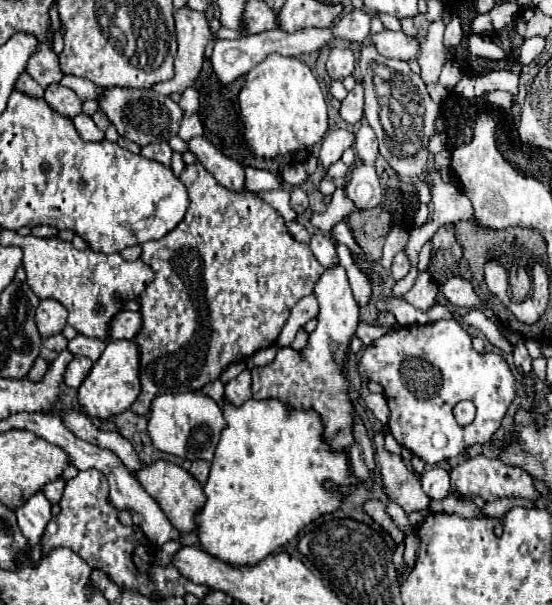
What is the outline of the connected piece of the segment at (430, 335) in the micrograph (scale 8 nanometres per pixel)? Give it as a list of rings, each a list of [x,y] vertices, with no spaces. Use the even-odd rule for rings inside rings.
[[[435,320],[421,326],[401,326],[365,346],[359,362],[361,378],[373,380],[383,386],[383,394],[389,404],[389,430],[391,436],[409,452],[419,456],[427,466],[435,466],[443,460],[463,454],[473,444],[487,444],[501,426],[501,420],[515,396],[515,378],[499,354],[479,354],[471,346],[469,334],[455,320]],[[461,400],[471,400],[477,406],[477,416],[471,424],[459,426],[453,414],[453,406]]]

